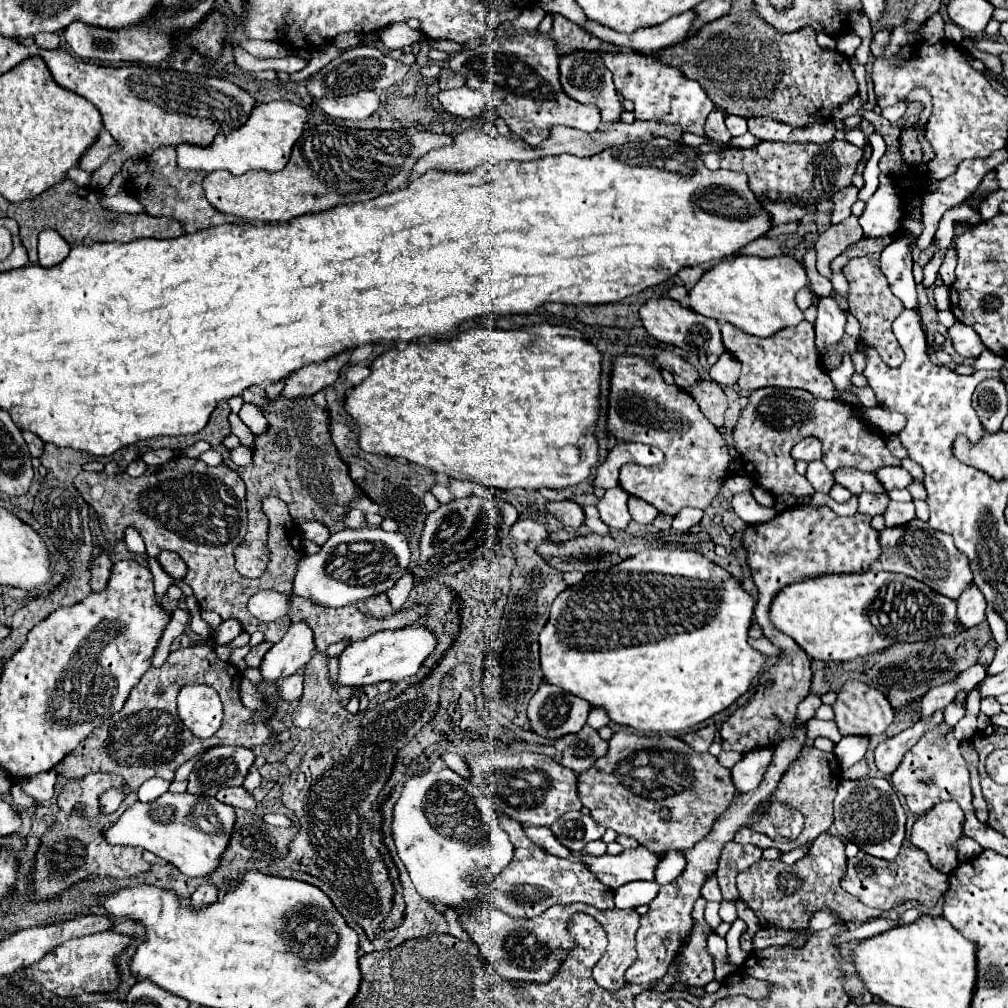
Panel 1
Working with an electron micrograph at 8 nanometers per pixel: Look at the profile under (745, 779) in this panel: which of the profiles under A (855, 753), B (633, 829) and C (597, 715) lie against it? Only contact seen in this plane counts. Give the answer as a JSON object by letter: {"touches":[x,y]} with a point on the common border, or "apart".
{"A":"apart","B":{"touches":[733,782]},"C":"apart"}

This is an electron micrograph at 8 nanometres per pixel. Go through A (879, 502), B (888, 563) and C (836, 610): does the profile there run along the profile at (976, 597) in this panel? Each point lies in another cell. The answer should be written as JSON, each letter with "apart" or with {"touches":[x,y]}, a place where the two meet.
{"A":"apart","B":{"touches":[964,589]},"C":{"touches":[956,613]}}

